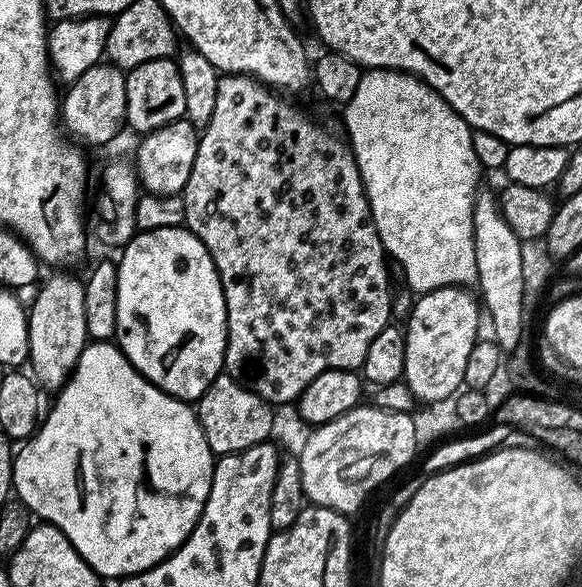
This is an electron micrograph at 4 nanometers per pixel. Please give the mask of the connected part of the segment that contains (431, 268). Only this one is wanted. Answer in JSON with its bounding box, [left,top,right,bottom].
[344,69,484,294]

